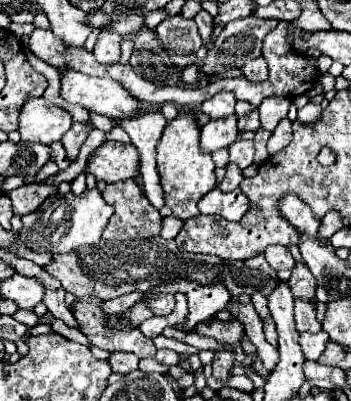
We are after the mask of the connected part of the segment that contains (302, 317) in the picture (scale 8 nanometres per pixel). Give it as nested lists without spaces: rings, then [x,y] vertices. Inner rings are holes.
[[[295,300],[295,324],[297,332],[321,332],[321,322],[315,318],[315,304],[305,300]]]

